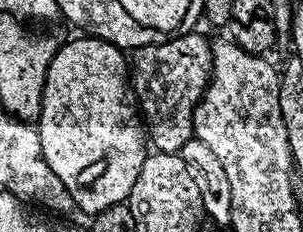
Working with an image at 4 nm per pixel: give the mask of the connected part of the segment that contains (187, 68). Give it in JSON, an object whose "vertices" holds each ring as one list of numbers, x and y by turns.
{"vertices":[[194,32,181,36,163,39,166,40,163,44,135,47,134,60,132,56,132,89,145,117,149,143,157,151,175,154,181,153,182,147,195,139,194,107,206,95,212,67,211,41]]}

